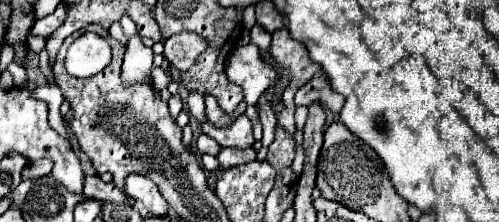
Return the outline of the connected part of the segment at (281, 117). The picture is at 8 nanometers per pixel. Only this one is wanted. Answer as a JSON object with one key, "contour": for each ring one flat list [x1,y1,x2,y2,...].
{"contour":[[282,28,278,32,272,34,272,46,270,46,270,56,274,58,274,62,288,70,290,74,290,82,282,94,282,102,286,106,286,110,282,114,278,114,278,124,286,128,286,132,294,134,296,126,294,126,294,94,300,86,304,86,314,74,320,72,318,64,310,62,310,58,306,56,306,48,292,40,288,30]]}

